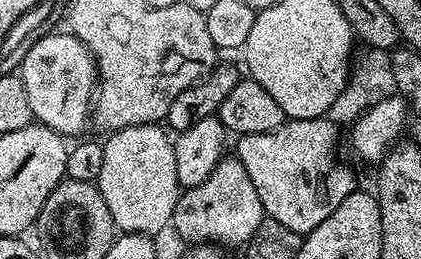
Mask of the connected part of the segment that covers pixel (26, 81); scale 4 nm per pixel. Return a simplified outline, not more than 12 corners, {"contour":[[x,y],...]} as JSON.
{"contour":[[71,32],[19,59],[33,119],[76,134],[98,70]]}

